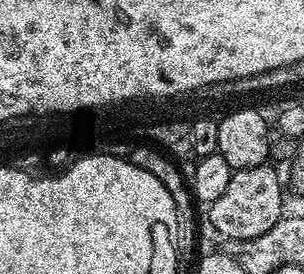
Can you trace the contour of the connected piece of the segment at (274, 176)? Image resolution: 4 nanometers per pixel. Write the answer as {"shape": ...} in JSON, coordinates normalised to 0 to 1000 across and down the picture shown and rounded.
{"shape":[[[868,595],[816,617],[776,617],[753,653],[753,682],[740,682],[734,708],[678,766],[694,821],[734,865],[750,865],[750,883],[803,880],[806,872],[845,872],[885,843],[938,785],[931,763],[931,675],[918,664],[921,624],[901,599]]]}

